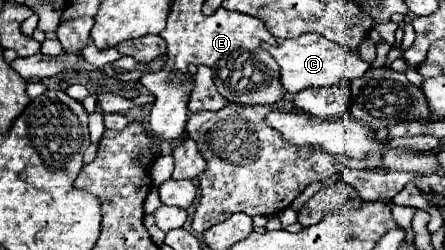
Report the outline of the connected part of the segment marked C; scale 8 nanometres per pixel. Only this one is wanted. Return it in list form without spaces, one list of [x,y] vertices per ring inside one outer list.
[[[305,33],[297,39],[285,39],[279,41],[279,45],[265,45],[265,51],[271,53],[271,57],[281,67],[281,83],[287,89],[287,93],[295,95],[307,87],[331,87],[337,83],[351,83],[357,77],[363,77],[369,69],[369,63],[361,59],[361,55],[353,49],[345,49],[343,45],[337,45],[335,41],[329,41],[315,33]]]

